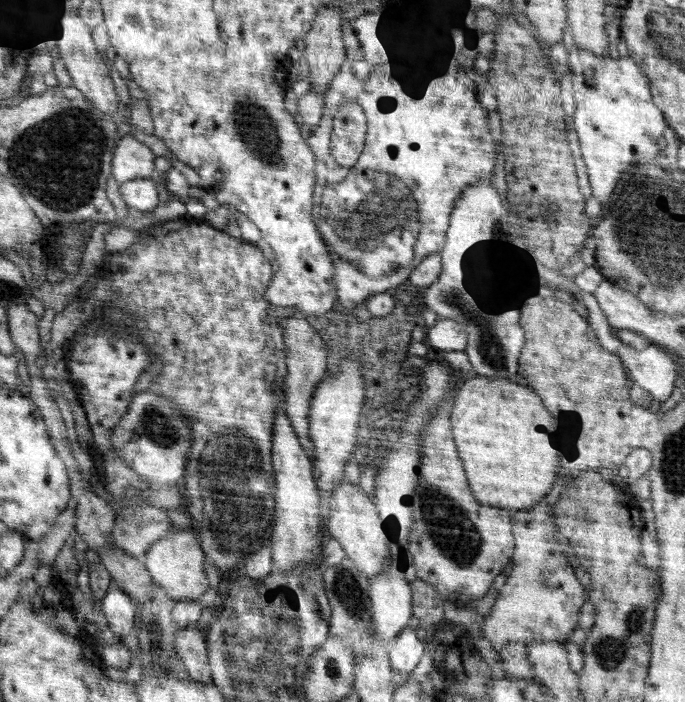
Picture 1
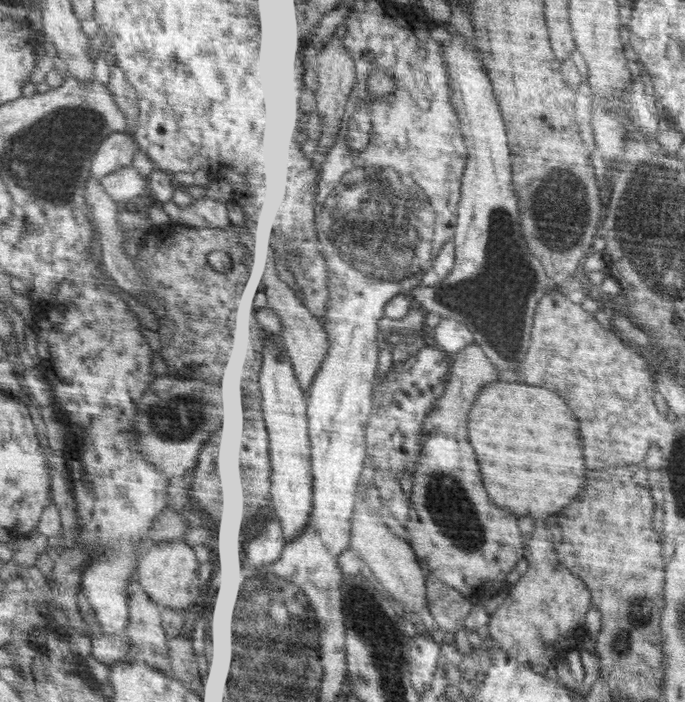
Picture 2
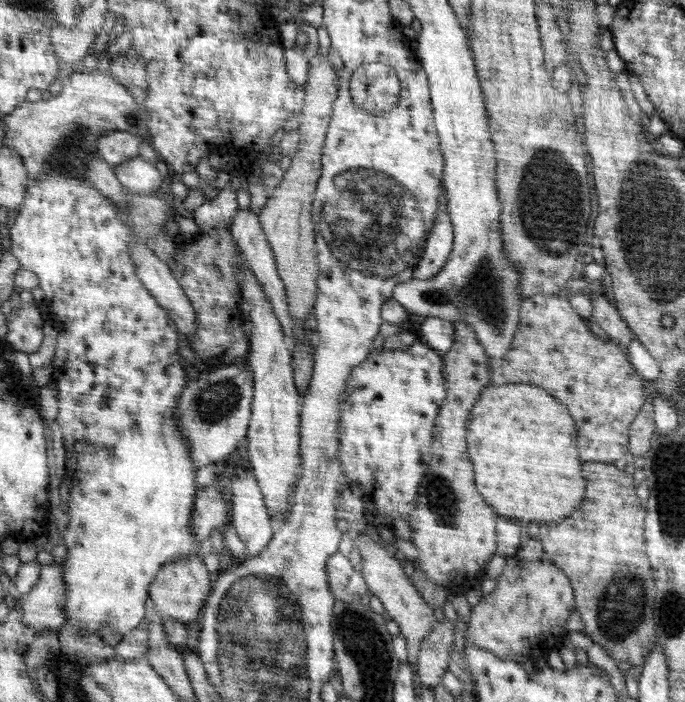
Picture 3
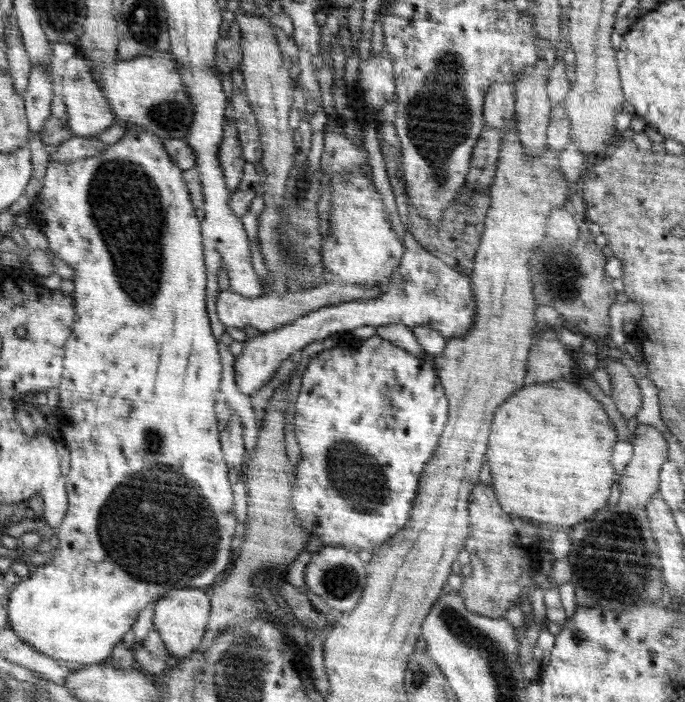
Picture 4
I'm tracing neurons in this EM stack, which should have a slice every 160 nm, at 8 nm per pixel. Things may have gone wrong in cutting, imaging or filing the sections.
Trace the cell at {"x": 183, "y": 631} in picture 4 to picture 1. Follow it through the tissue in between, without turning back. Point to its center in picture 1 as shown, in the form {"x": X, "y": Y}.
{"x": 175, "y": 561}

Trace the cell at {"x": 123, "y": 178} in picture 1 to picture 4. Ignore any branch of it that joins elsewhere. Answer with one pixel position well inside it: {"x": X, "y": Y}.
{"x": 88, "y": 114}

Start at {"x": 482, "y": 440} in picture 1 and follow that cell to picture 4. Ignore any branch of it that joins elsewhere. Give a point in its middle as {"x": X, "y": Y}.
{"x": 551, "y": 456}

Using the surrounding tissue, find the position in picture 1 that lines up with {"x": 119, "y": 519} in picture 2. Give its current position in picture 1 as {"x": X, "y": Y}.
{"x": 128, "y": 520}

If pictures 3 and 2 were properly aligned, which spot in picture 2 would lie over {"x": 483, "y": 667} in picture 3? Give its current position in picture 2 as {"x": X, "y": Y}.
{"x": 499, "y": 668}

